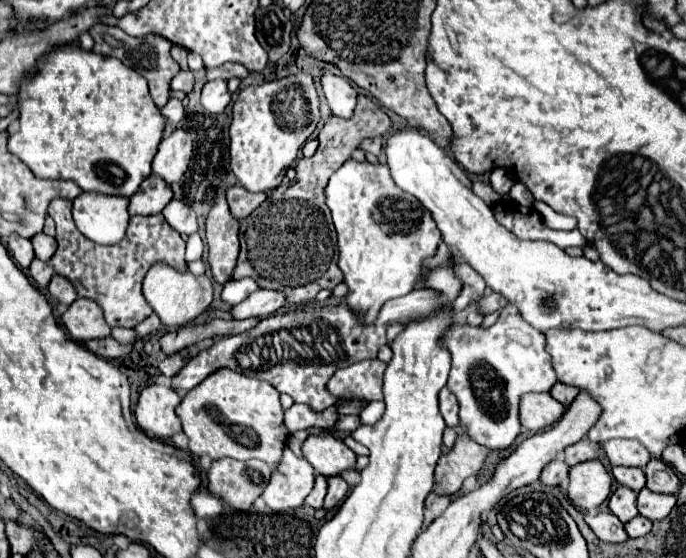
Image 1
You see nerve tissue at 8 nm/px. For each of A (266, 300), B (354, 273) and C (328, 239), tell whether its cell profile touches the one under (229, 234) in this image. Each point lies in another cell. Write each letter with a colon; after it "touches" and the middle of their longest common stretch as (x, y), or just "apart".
A: apart
B: apart
C: touches (239, 249)

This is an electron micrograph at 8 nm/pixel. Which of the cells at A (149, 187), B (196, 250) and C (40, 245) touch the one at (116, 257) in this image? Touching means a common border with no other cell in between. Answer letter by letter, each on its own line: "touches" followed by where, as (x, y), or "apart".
A: touches (146, 214)
B: touches (184, 253)
C: touches (55, 249)

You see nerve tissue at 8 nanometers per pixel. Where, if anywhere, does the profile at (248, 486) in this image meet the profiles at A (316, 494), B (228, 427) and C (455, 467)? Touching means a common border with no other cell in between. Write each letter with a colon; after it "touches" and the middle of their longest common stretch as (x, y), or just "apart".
A: apart
B: touches (245, 460)
C: apart

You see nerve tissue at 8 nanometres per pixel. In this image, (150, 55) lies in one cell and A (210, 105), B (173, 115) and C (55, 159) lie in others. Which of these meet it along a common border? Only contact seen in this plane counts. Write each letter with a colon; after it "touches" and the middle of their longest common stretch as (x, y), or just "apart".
A: apart
B: touches (167, 101)
C: touches (131, 68)

